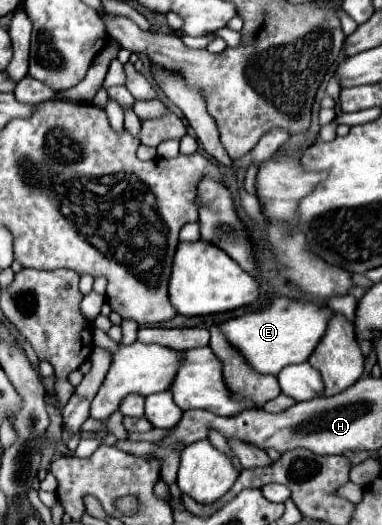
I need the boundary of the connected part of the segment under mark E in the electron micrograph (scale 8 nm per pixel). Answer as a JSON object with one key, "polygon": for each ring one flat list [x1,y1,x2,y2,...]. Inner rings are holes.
{"polygon":[[274,298,266,310,248,312,220,324,220,332,226,342,242,354,250,368,258,374,278,374,288,364,306,362,318,340,326,330,326,322,332,316,328,306,316,306,312,302,298,302,288,298]]}

